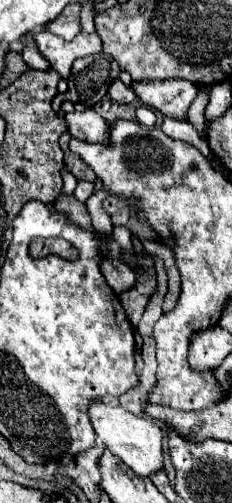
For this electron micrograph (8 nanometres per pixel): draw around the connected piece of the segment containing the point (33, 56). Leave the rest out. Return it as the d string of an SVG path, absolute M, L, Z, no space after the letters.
M31 34L25 36L25 48L23 48L21 56L23 56L25 64L27 64L29 68L33 68L33 70L47 70L47 68L51 68L51 64L49 64L49 62L41 56L41 52L37 50L37 44L35 44L35 40L33 40Z

